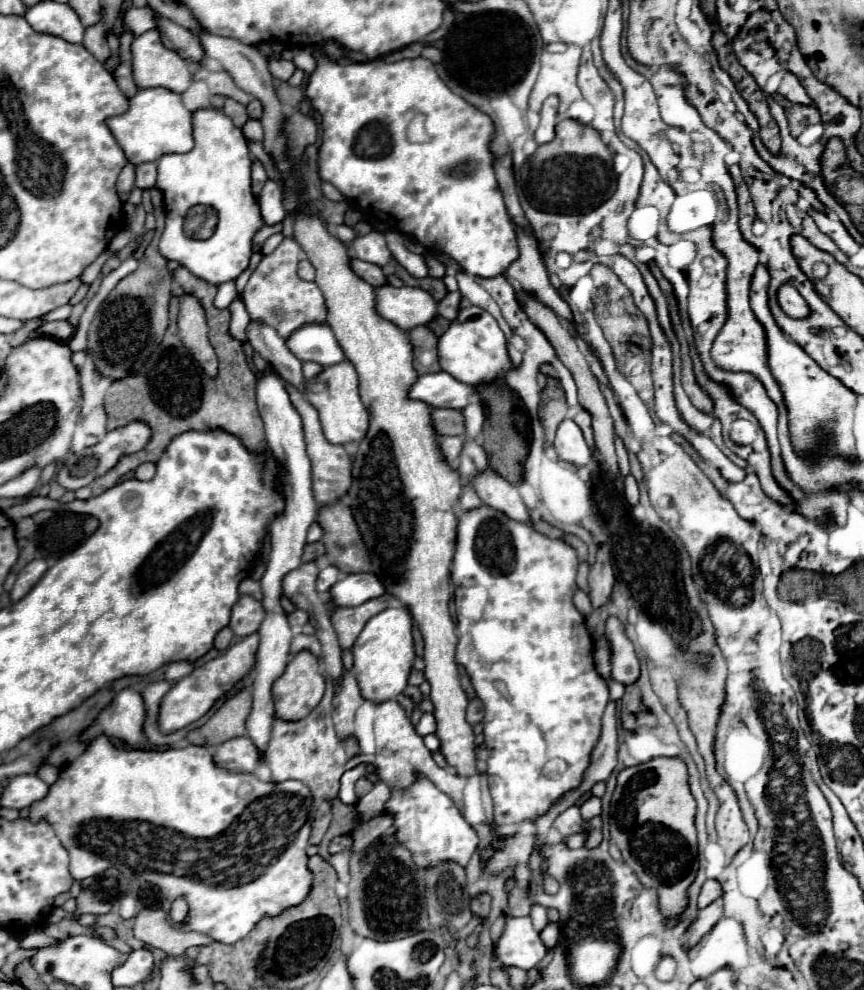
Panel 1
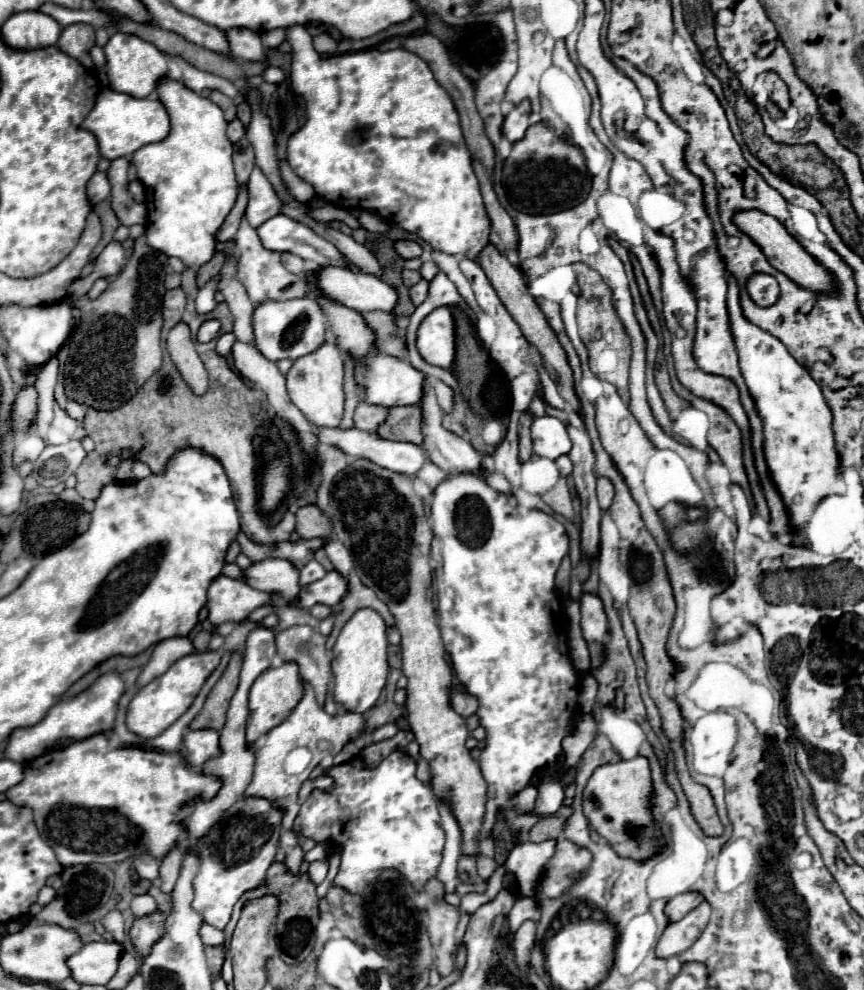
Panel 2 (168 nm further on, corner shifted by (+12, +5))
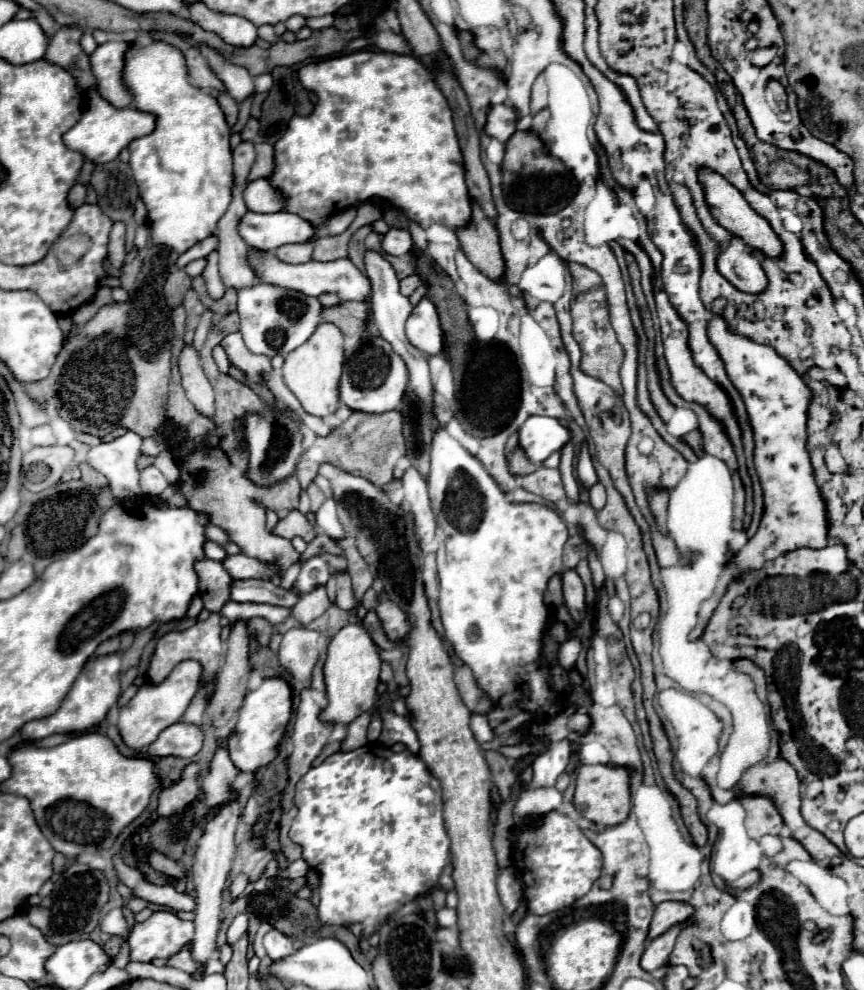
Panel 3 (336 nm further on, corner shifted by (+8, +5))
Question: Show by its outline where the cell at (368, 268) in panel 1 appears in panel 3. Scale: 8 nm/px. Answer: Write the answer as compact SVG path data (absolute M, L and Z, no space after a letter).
M247 212L241 220L239 234L243 240L257 250L277 250L285 244L303 244L315 236L317 228L309 220L293 212L255 214Z

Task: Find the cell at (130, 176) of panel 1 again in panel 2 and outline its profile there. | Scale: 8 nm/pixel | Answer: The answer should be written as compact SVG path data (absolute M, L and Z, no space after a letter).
M95 172L91 180L87 182L87 198L91 204L97 204L105 198L109 198L109 180L103 172Z

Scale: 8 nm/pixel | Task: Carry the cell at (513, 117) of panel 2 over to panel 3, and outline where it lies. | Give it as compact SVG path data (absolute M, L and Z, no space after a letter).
M505 104L491 106L485 132L491 138L497 138L499 142L507 142L517 132L517 120L519 120L519 114L515 108L505 106Z

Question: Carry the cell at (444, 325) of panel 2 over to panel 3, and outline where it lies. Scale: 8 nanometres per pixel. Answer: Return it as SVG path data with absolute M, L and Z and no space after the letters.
M423 298L407 320L407 338L427 356L443 354L443 330L439 324L437 308L431 300Z

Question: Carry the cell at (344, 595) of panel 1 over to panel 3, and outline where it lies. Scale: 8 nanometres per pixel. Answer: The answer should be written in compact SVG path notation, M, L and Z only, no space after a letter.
M233 580L231 584L231 600L235 602L259 602L293 608L299 598L301 594L293 588L283 590L271 580Z

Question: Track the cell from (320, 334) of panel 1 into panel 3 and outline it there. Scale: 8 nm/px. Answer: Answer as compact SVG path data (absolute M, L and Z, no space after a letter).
M255 284L251 288L243 288L237 292L237 312L241 316L241 334L247 344L247 348L253 354L265 354L269 358L281 354L287 356L313 332L317 330L317 324L323 324L323 306L317 298L305 296L301 292L289 292L287 288L277 288L273 284Z

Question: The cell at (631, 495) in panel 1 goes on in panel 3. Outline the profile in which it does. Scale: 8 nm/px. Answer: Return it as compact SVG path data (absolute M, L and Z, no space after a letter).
M595 484L591 490L589 490L589 504L595 508L595 510L601 510L605 506L605 488L601 484Z

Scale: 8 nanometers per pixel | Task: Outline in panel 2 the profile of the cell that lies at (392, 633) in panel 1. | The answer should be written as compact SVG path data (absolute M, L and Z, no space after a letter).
M361 608L357 610L343 630L337 636L337 642L333 646L333 696L335 702L339 702L347 712L367 712L379 698L389 664L387 664L387 634L385 634L385 622L373 608Z

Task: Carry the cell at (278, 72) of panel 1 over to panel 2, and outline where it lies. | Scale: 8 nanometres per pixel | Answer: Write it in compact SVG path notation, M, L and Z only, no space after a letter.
M229 28L223 32L233 56L243 60L265 60L263 44L257 32L249 28Z

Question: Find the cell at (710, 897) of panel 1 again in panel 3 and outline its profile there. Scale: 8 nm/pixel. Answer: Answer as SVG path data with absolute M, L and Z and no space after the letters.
M661 902L655 906L655 916L649 930L649 940L661 936L671 926L685 922L693 914L693 906L685 902Z

